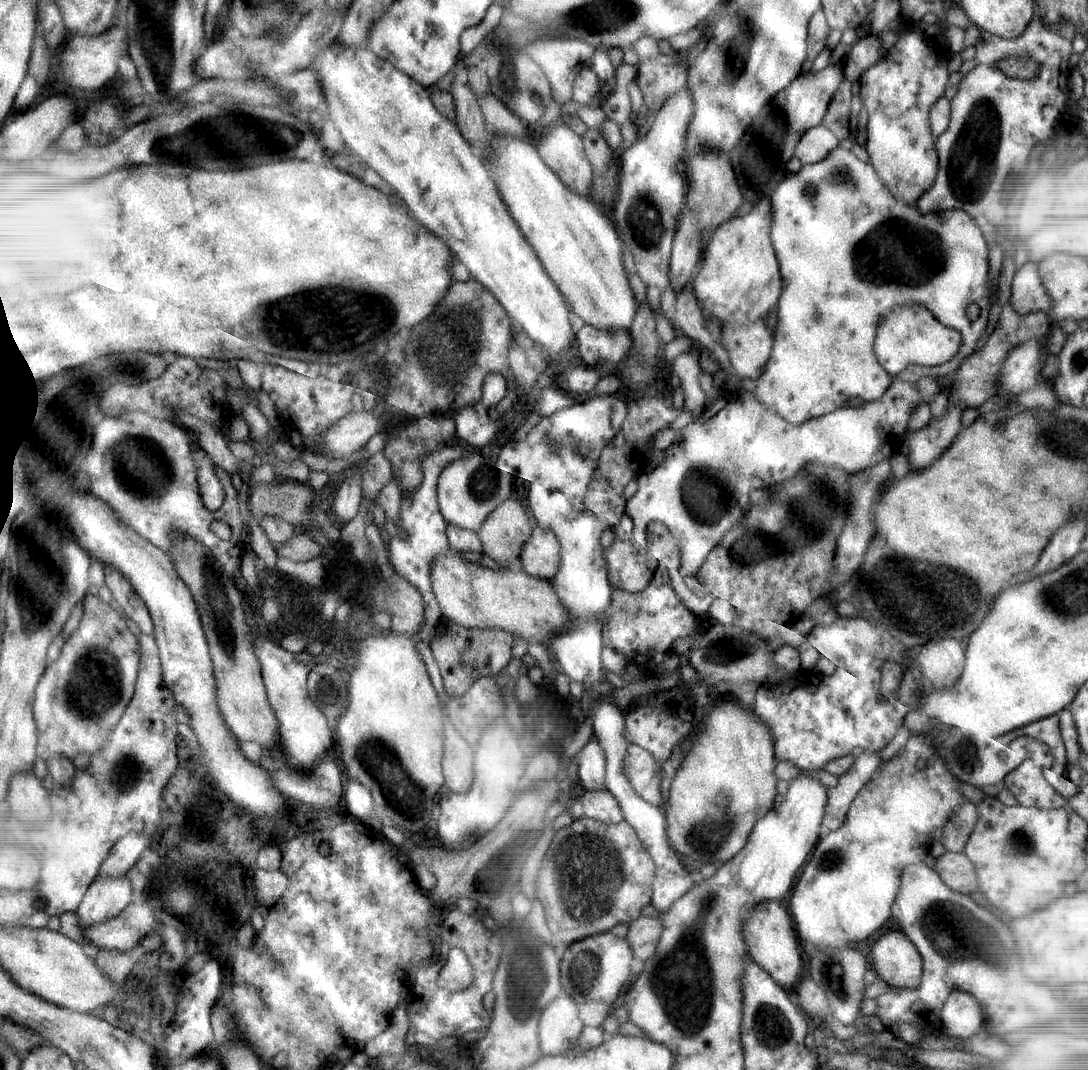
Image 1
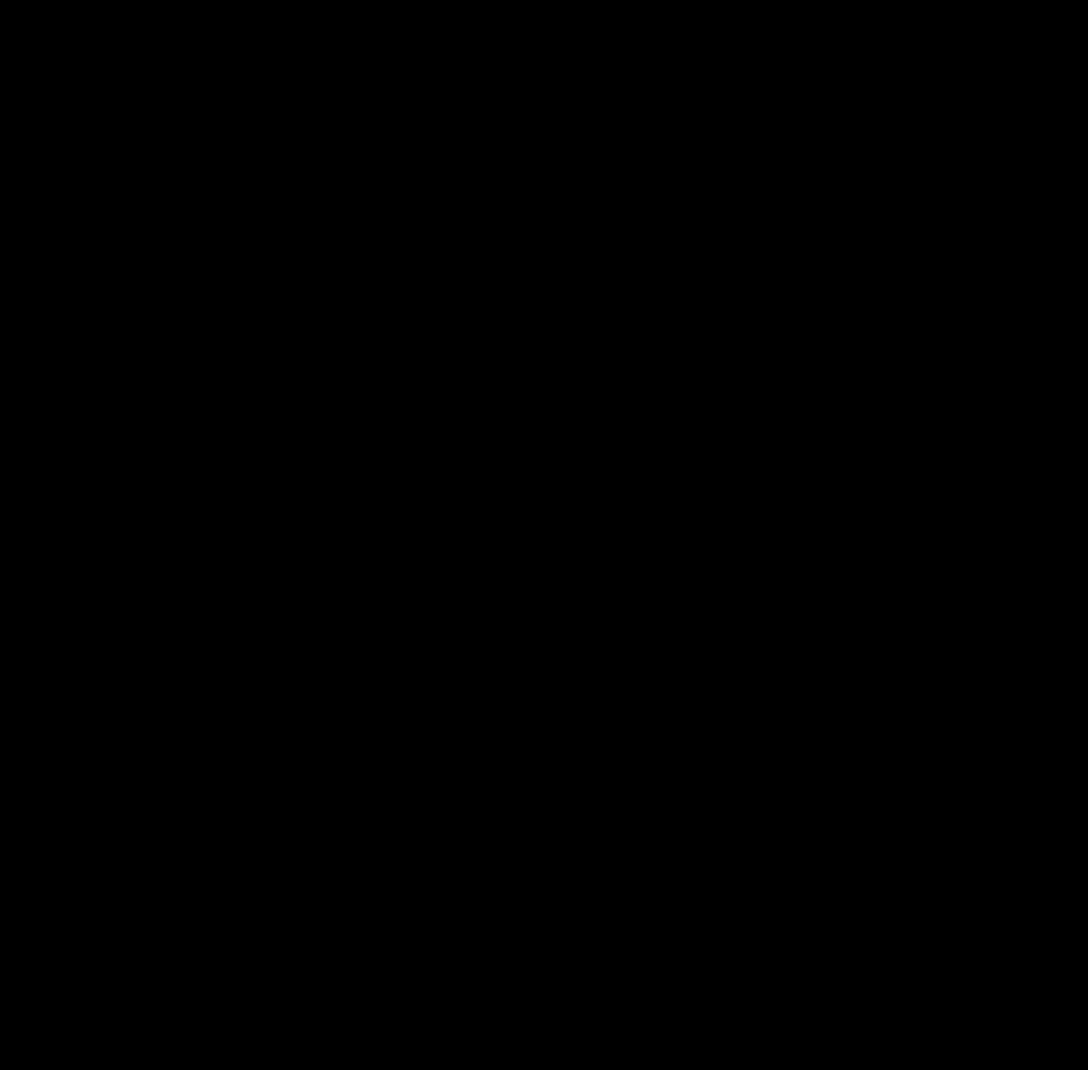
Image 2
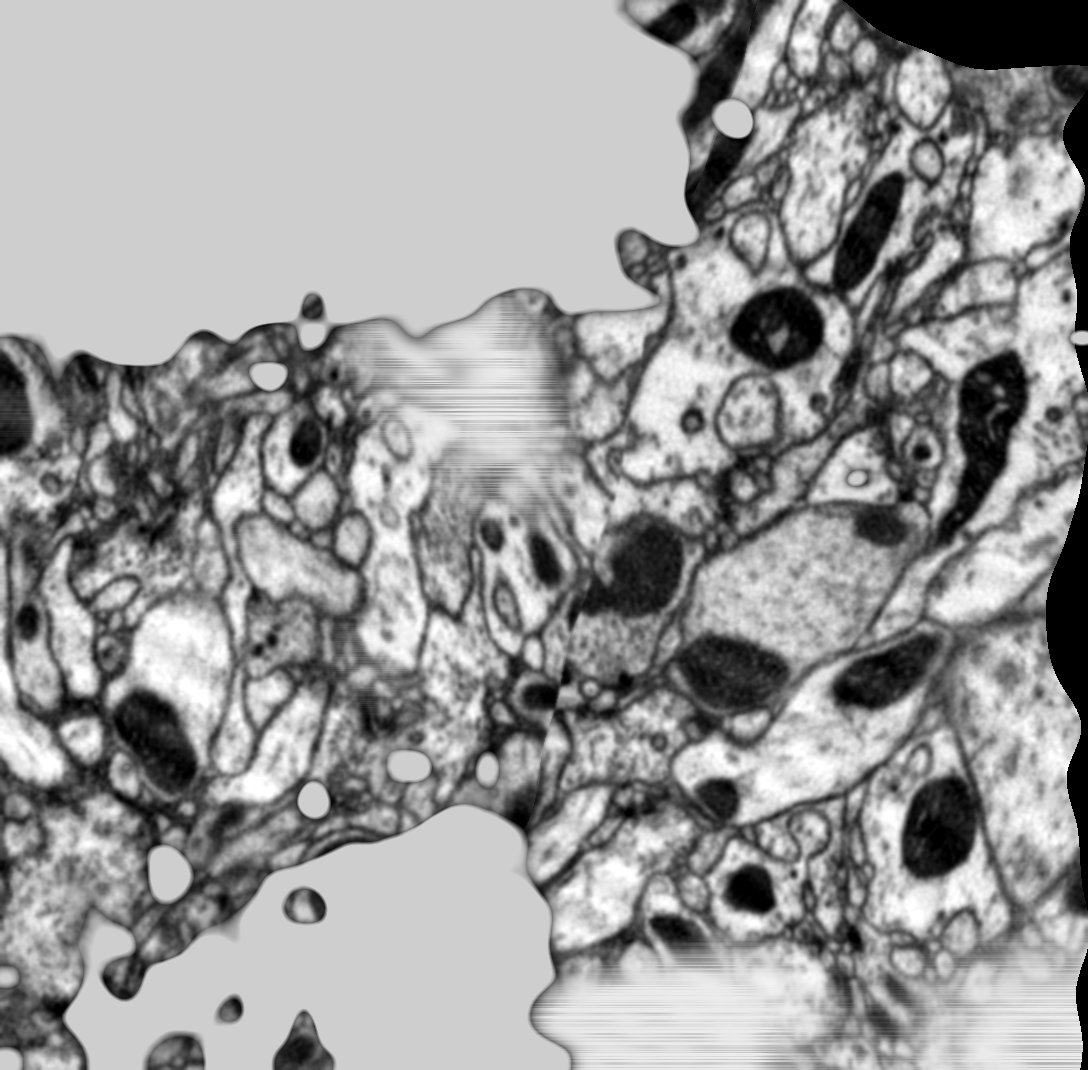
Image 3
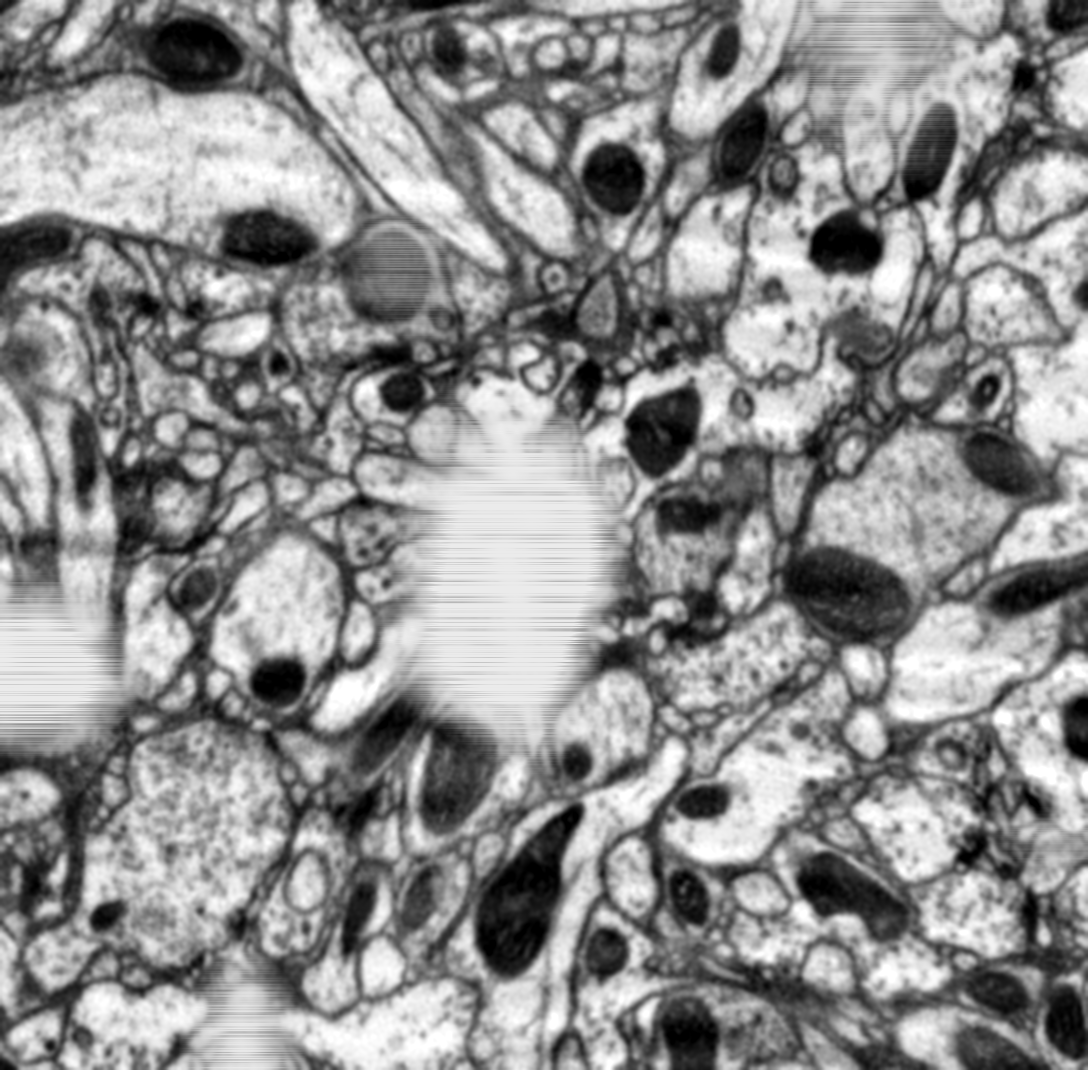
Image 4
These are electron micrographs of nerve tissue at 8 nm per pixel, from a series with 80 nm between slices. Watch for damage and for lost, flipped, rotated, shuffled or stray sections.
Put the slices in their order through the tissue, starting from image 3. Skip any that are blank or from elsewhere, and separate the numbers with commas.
3, 1, 4

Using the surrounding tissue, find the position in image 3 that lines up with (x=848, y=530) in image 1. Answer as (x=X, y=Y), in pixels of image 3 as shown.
(x=676, y=604)

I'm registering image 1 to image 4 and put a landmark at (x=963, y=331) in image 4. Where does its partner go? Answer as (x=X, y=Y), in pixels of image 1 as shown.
(x=1042, y=318)

